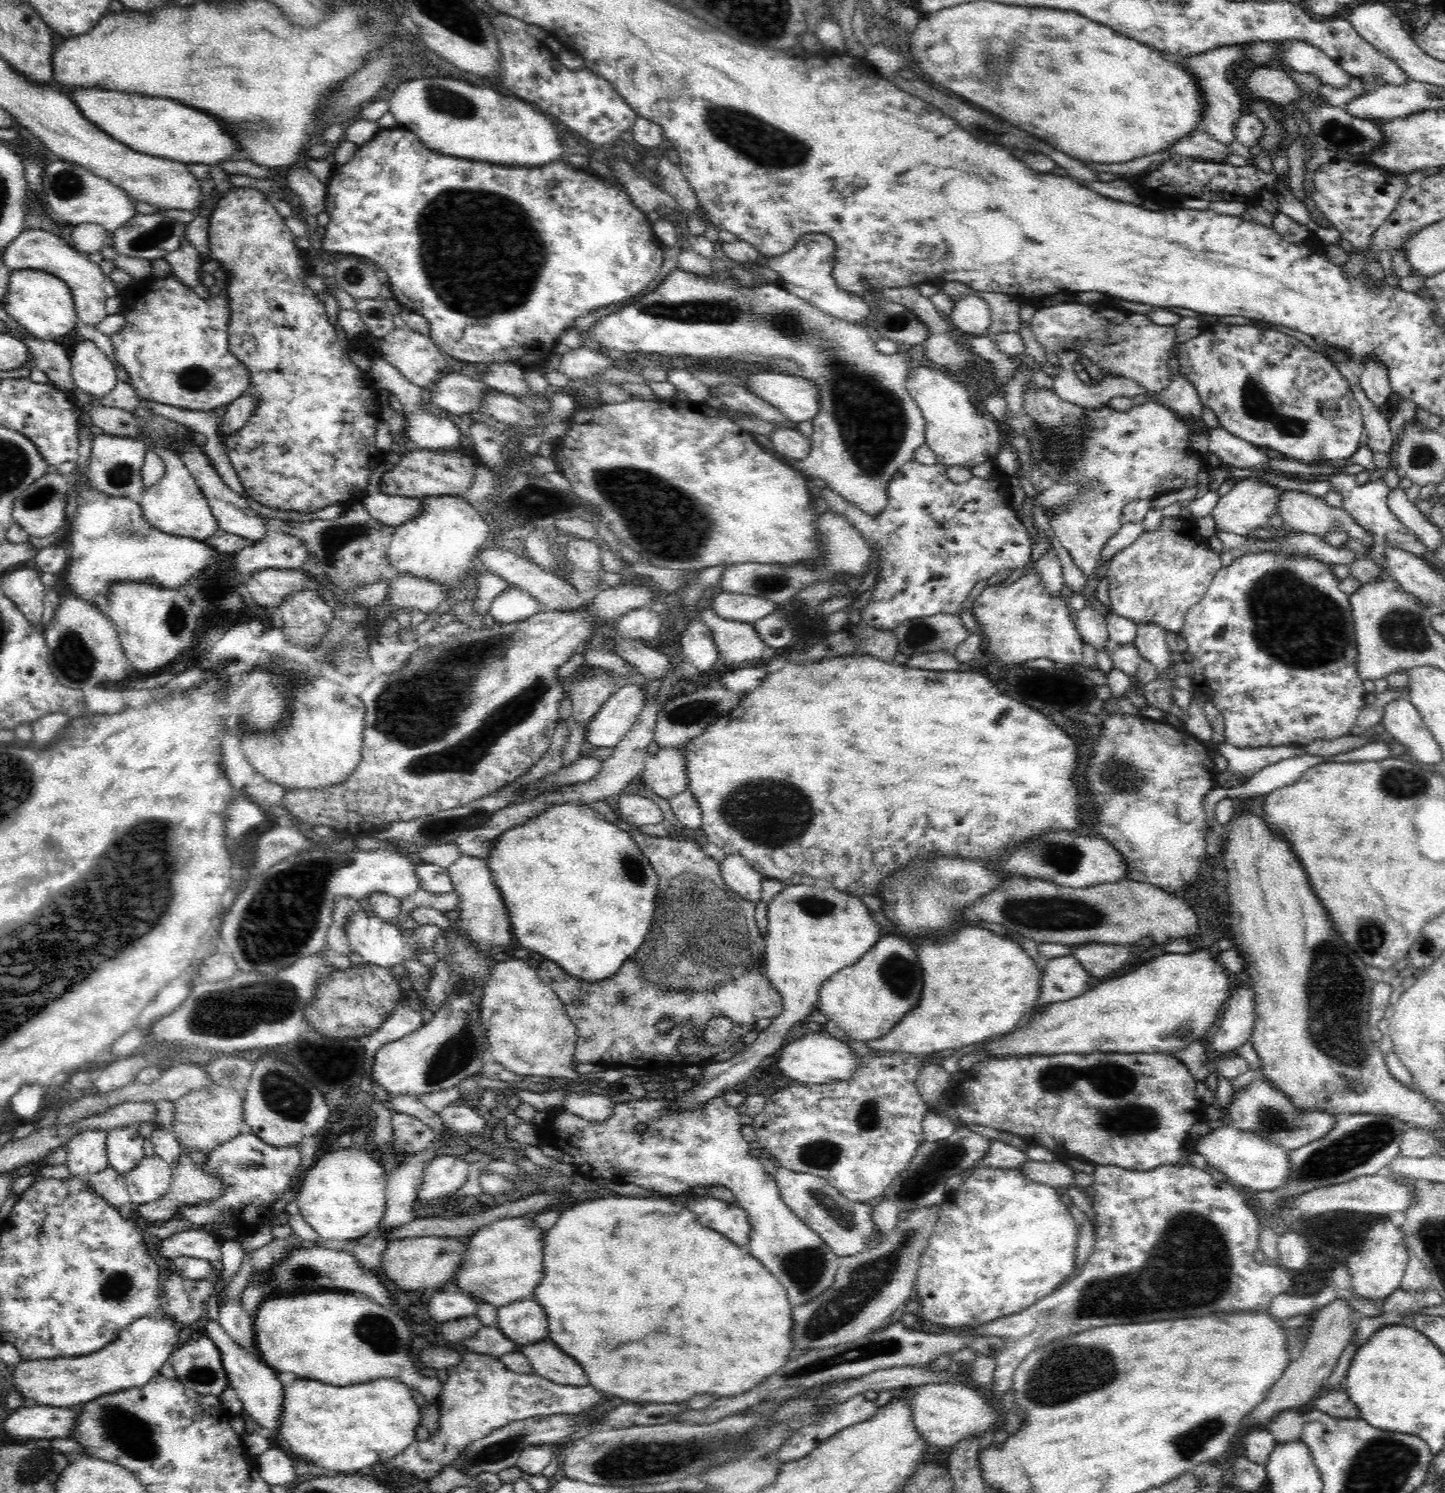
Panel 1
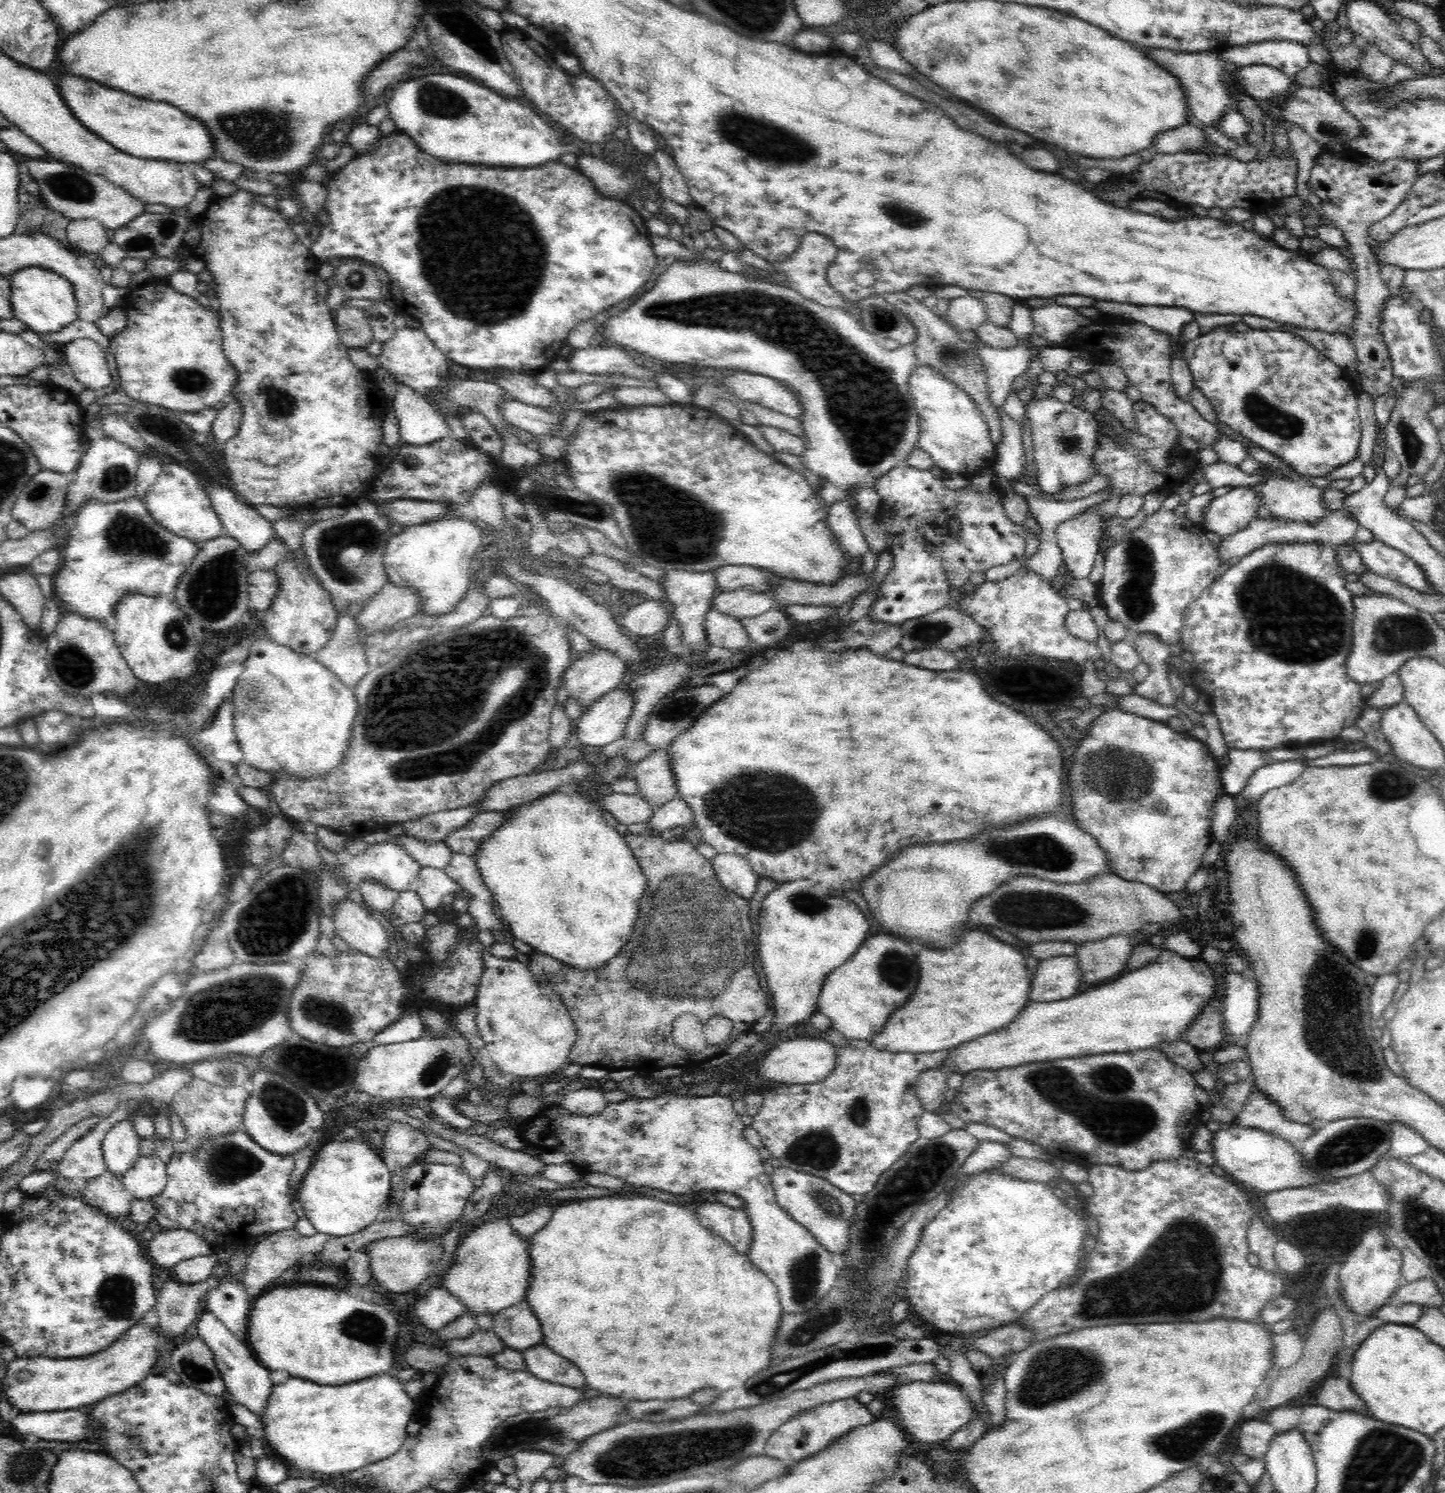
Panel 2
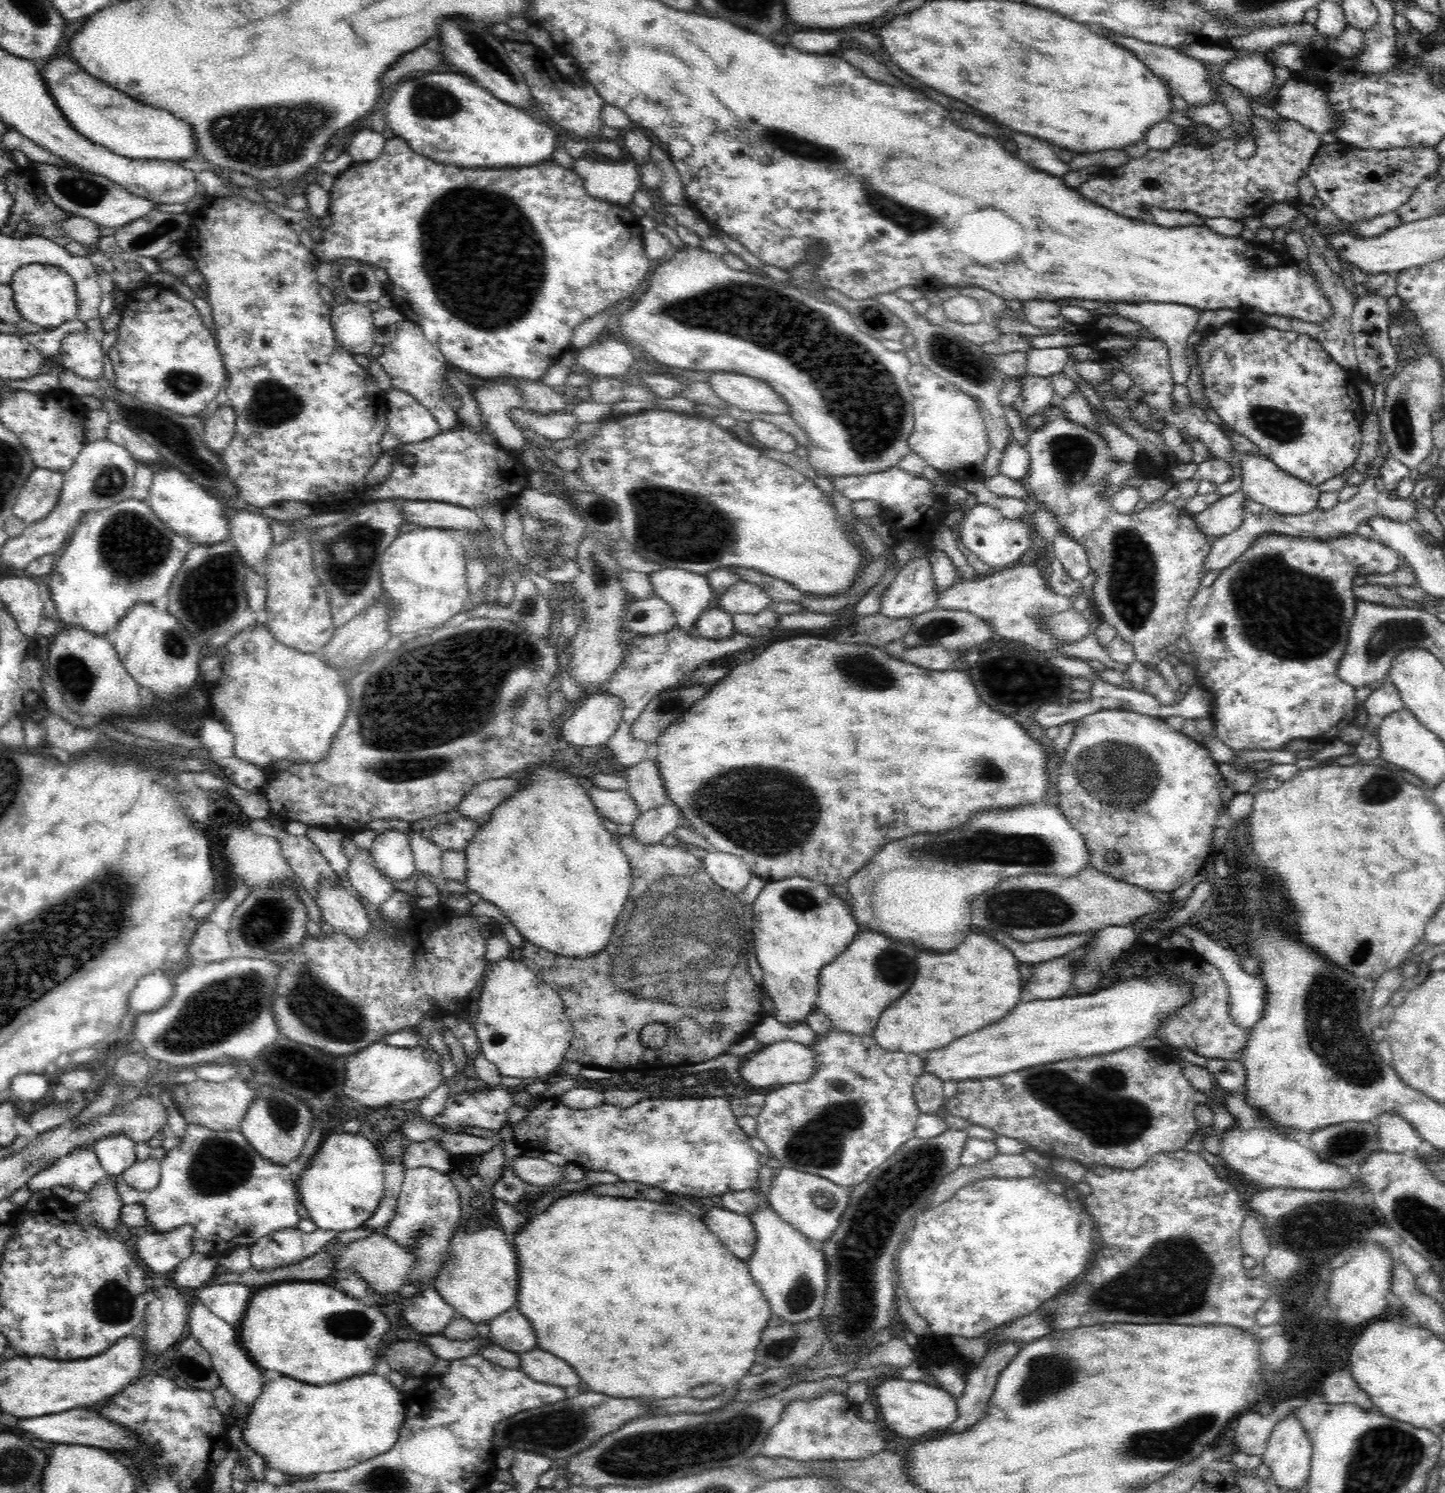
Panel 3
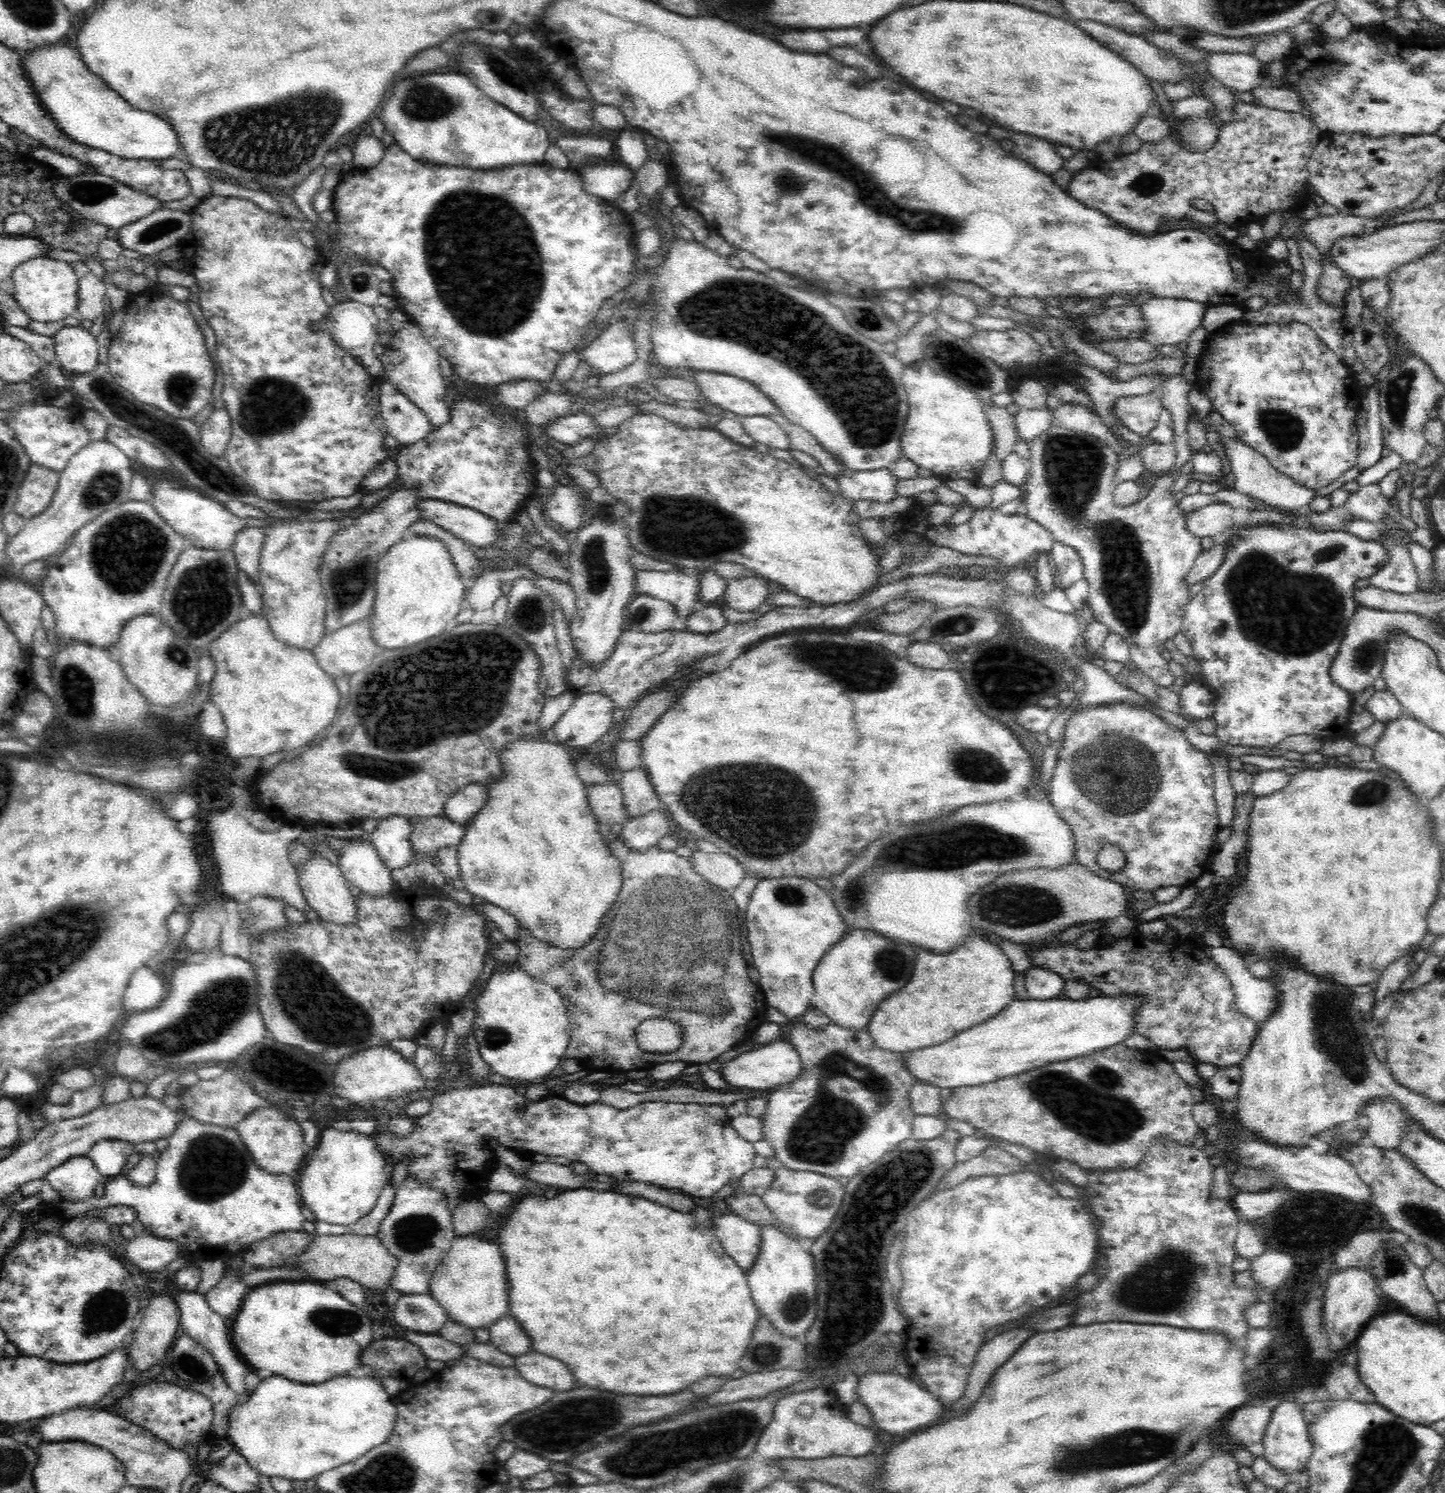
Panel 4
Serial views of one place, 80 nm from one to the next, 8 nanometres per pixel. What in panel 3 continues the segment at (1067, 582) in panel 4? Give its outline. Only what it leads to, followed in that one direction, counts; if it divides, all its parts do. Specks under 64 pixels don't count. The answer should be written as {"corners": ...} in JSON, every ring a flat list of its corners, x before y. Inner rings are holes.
{"corners":[[1059,529,1054,538,1054,558,1057,558,1074,580,1082,580,1090,574,1090,559,1086,547,1070,537,1064,529]]}

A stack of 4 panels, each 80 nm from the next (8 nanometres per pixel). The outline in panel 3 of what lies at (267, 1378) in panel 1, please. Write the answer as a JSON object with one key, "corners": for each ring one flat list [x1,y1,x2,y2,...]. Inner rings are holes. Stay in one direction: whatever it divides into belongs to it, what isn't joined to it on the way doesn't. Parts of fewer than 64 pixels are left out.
{"corners":[[200,1300,191,1302,189,1325,191,1336,194,1336,198,1343,206,1348,206,1351,211,1355,214,1369,219,1374,221,1383,226,1387,226,1390,235,1399,247,1404,248,1409,252,1408,252,1404,262,1394,265,1382,262,1379,262,1369,258,1368,258,1365,250,1359,247,1351,241,1346,240,1335,236,1329,214,1315]]}

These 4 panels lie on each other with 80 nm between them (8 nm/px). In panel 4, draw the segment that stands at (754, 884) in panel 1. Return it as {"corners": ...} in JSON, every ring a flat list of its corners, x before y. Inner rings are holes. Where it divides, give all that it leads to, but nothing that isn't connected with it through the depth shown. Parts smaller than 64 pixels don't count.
{"corners":[[696,851,690,857,693,870,709,883,733,891,746,878,746,869,725,852,706,853]]}

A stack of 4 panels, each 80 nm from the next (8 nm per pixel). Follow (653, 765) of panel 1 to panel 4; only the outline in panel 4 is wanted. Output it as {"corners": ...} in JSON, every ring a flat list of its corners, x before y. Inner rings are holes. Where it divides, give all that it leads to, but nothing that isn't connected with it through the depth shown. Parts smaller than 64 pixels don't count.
{"corners":[[640,766,624,771,618,784,622,787,629,820,638,818,638,816,644,816,644,814,662,807,646,767]]}

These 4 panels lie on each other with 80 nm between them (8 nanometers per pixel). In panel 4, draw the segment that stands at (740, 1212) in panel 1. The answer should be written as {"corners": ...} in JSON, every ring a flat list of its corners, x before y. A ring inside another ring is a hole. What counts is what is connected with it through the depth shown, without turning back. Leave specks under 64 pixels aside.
{"corners":[[718,1213,712,1229,724,1250,747,1272,760,1250,762,1237,759,1226,734,1213]]}

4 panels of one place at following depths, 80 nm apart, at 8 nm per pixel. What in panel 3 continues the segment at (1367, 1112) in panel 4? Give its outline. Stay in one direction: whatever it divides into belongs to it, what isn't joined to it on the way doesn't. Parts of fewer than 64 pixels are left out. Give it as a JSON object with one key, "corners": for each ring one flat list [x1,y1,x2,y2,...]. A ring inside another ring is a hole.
{"corners":[[1386,1112,1380,1114,1374,1121,1378,1124,1380,1135,1380,1150,1384,1152,1417,1151,1423,1144,1423,1138,1419,1132,1399,1114]]}

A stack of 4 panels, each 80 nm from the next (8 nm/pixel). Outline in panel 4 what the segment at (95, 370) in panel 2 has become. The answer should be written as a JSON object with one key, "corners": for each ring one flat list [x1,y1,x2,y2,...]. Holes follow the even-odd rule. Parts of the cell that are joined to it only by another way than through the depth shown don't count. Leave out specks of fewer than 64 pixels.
{"corners":[[80,325,65,327,54,336,55,364,66,374,91,374,99,364,98,342,90,331]]}

